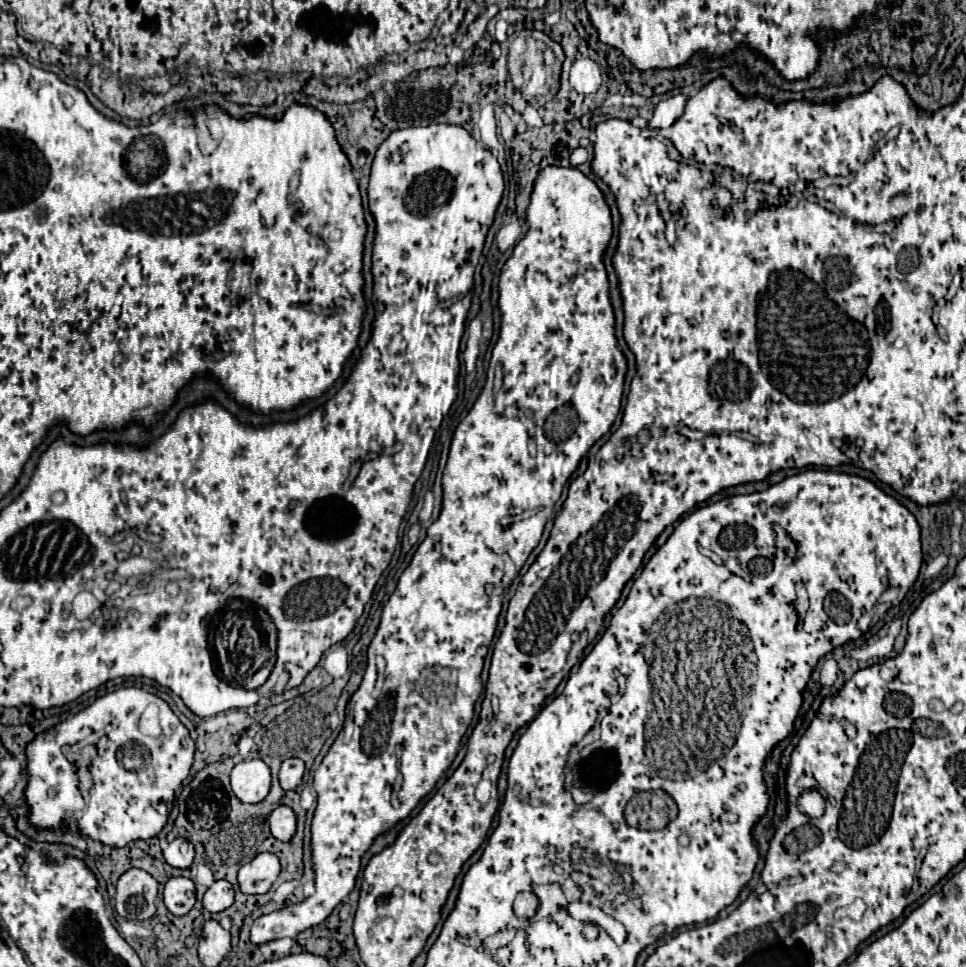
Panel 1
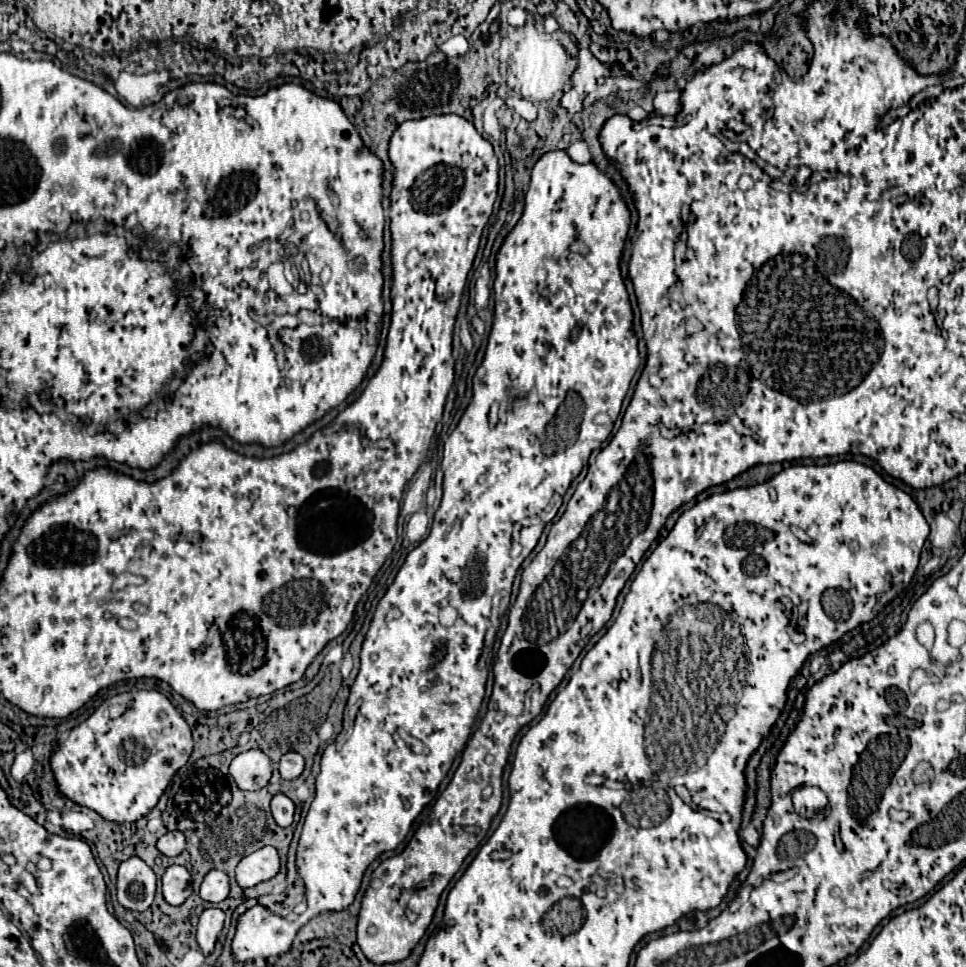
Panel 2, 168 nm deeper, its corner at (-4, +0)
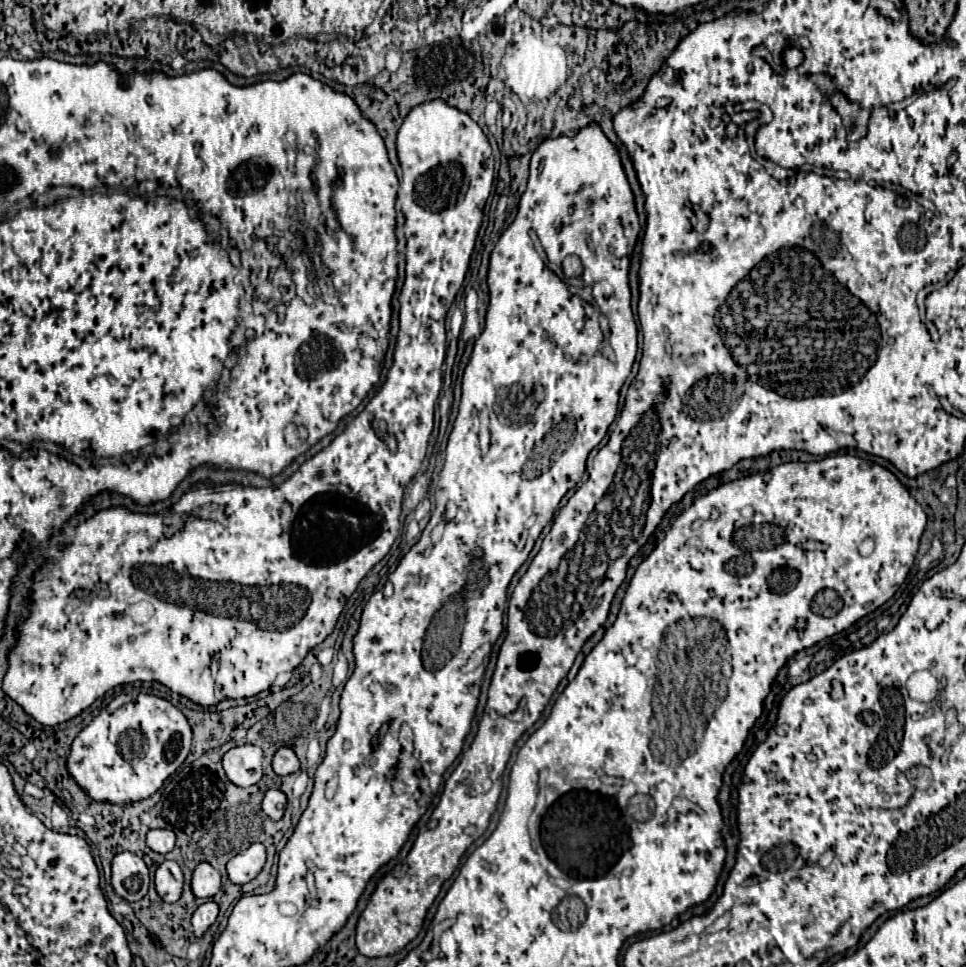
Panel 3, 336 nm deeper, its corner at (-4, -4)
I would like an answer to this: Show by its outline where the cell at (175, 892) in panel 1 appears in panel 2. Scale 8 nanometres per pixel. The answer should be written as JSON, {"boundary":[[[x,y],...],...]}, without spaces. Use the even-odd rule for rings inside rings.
{"boundary":[[[170,866],[162,876],[162,892],[164,900],[172,906],[180,906],[192,894],[190,872],[184,866]]]}

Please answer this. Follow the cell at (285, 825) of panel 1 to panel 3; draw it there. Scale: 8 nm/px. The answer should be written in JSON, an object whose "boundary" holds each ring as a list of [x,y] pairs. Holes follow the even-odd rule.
{"boundary":[[[268,790],[268,792],[264,794],[262,810],[264,810],[272,820],[282,818],[284,808],[286,808],[286,794],[284,794],[282,790]]]}

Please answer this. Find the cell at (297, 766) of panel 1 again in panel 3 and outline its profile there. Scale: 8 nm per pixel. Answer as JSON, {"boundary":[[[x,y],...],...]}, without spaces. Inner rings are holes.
{"boundary":[[[280,748],[276,750],[274,758],[272,758],[272,770],[280,776],[286,776],[286,774],[292,774],[296,770],[300,770],[300,762],[296,758],[296,754],[292,752],[292,748]]]}

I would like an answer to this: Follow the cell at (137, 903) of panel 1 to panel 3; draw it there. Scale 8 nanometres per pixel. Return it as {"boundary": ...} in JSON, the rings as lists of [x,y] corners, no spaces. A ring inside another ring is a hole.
{"boundary":[[[120,852],[112,858],[112,886],[128,902],[142,900],[148,892],[150,874],[142,858],[132,852]]]}

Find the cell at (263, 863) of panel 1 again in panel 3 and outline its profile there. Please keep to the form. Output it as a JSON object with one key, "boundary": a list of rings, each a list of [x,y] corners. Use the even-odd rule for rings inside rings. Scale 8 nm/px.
{"boundary":[[[260,842],[250,844],[244,852],[236,854],[226,864],[230,882],[234,882],[234,884],[246,884],[246,882],[250,882],[262,870],[264,862],[266,862],[266,848]]]}

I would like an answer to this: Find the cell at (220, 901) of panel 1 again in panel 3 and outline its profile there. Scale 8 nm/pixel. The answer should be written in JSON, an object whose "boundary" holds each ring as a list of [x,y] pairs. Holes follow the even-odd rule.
{"boundary":[[[206,862],[196,864],[192,872],[192,892],[196,898],[212,898],[220,890],[220,872]]]}

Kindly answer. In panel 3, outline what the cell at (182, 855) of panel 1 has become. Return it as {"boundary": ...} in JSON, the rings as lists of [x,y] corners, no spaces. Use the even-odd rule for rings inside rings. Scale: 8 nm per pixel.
{"boundary":[[[154,828],[154,830],[148,830],[146,834],[146,846],[158,854],[166,854],[174,848],[176,844],[176,836],[172,830],[160,830],[160,828]]]}

